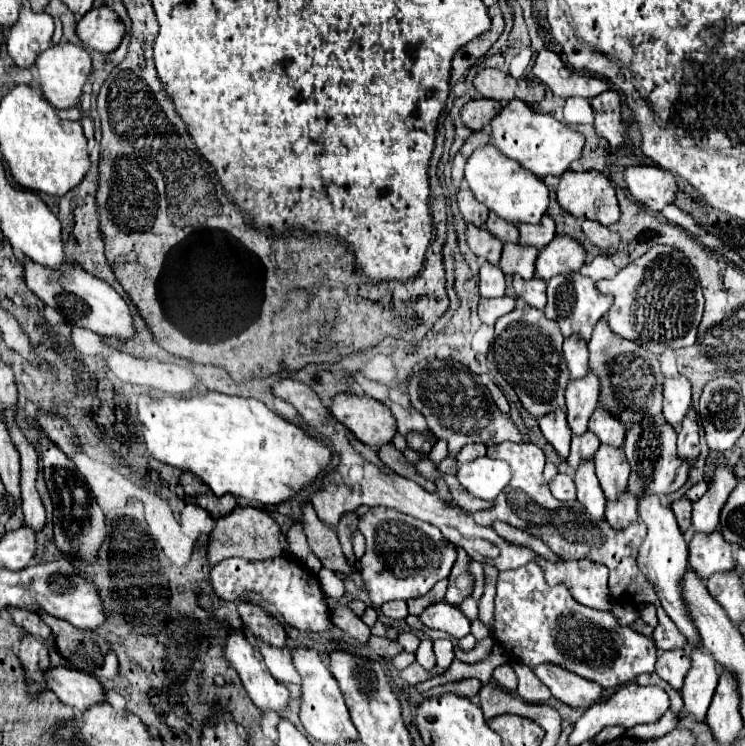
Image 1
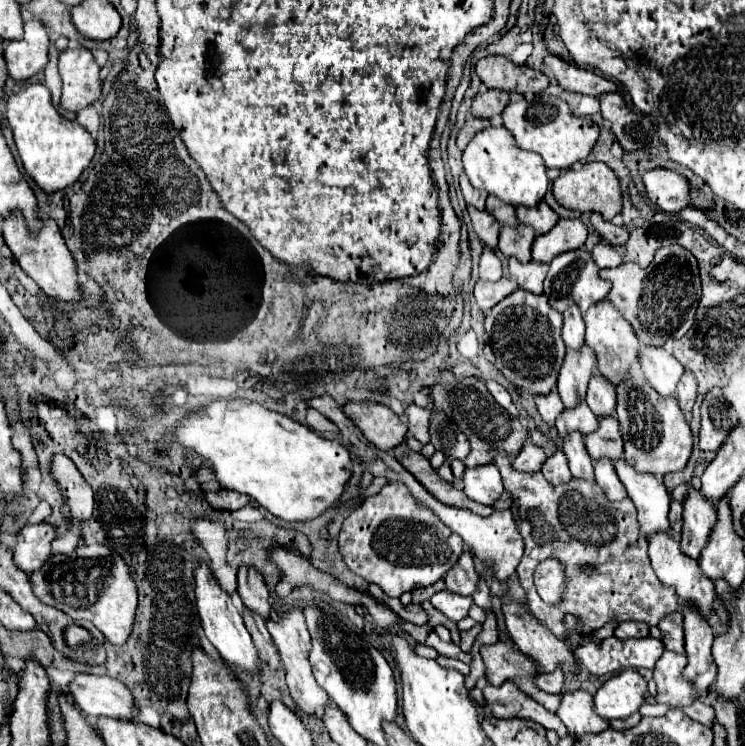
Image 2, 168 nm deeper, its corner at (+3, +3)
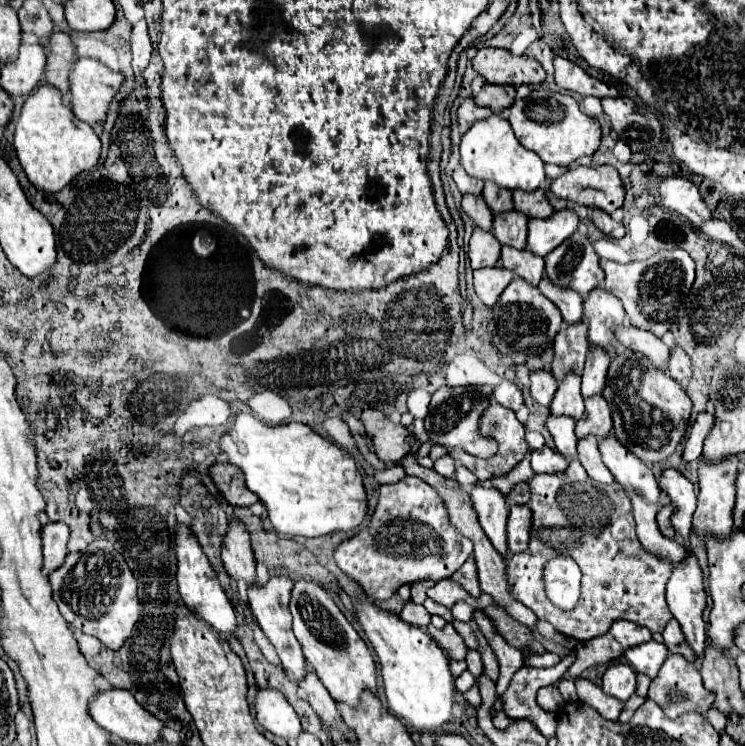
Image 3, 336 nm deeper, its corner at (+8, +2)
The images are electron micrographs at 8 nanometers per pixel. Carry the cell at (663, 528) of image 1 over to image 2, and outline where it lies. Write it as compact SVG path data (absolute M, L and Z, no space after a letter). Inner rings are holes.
M617 460L615 464L617 476L623 482L629 498L637 506L639 512L639 524L641 534L651 536L659 530L669 530L669 494L661 480L657 480L653 474L641 474L637 472L627 460Z

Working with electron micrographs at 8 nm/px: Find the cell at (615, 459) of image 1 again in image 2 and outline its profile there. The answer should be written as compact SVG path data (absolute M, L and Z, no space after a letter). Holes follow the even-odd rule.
M605 416L605 420L599 420L597 432L583 438L593 462L603 456L609 458L611 462L623 458L623 438L615 416Z

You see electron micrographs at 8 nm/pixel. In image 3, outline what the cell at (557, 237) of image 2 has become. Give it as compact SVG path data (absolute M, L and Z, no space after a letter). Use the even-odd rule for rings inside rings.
M572 209L554 211L548 219L530 219L528 251L538 257L546 257L576 231L578 221L580 219Z

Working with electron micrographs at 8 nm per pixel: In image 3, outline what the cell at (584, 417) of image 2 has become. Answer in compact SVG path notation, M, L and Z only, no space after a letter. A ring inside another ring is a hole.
M566 377L558 385L554 401L550 405L554 417L572 417L574 421L584 417L584 399L580 397L580 377Z

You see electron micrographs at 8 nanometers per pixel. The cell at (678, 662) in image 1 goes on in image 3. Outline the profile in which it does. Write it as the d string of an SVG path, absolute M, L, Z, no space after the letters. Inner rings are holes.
M670 655L664 665L660 667L658 675L652 679L650 689L648 689L648 699L656 701L668 717L678 717L688 711L696 713L706 713L712 707L712 693L708 693L702 685L702 677L694 663L688 663L682 655Z

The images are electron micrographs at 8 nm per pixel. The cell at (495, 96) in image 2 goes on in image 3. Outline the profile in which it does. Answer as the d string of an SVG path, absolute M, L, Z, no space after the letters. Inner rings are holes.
M486 83L482 87L482 91L474 97L476 105L482 105L482 107L488 107L492 109L494 113L502 113L506 111L512 101L514 101L514 87L510 85L490 85Z

